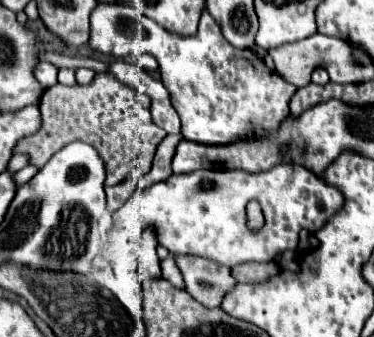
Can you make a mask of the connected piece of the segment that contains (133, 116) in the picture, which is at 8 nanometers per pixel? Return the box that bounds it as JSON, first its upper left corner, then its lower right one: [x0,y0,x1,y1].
[16,73,166,185]

